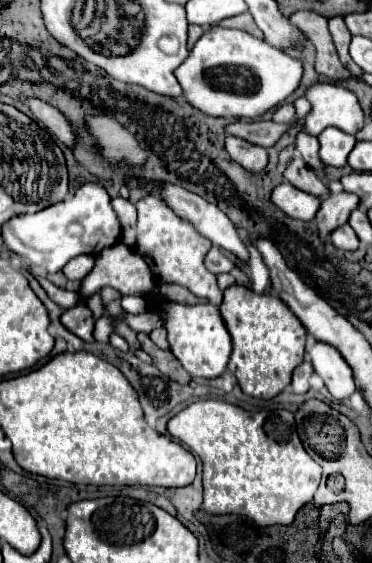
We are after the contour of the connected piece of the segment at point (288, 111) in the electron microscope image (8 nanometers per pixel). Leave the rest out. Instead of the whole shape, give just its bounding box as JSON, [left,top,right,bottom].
[273,103,295,123]

